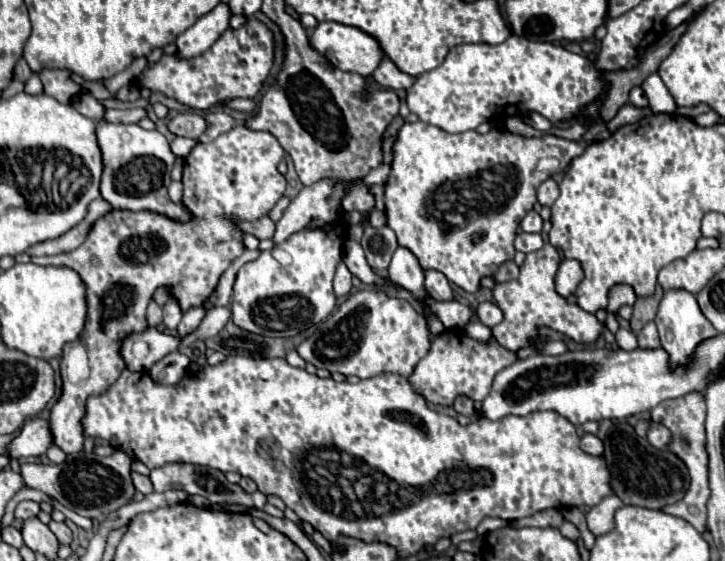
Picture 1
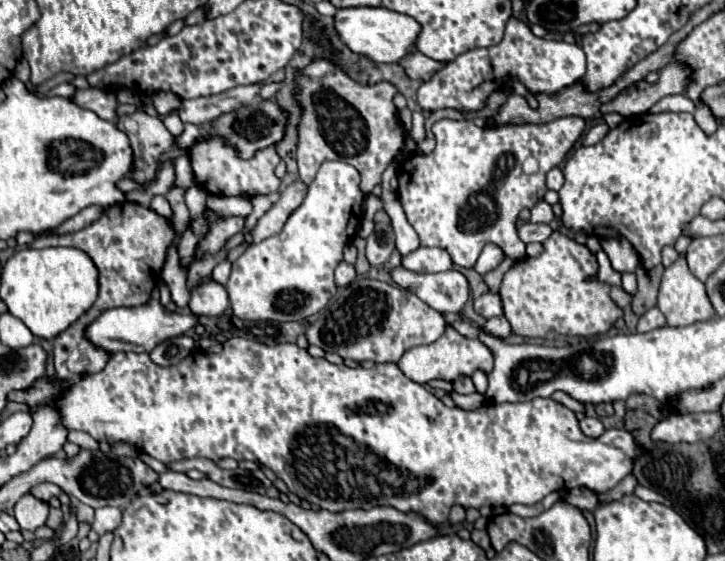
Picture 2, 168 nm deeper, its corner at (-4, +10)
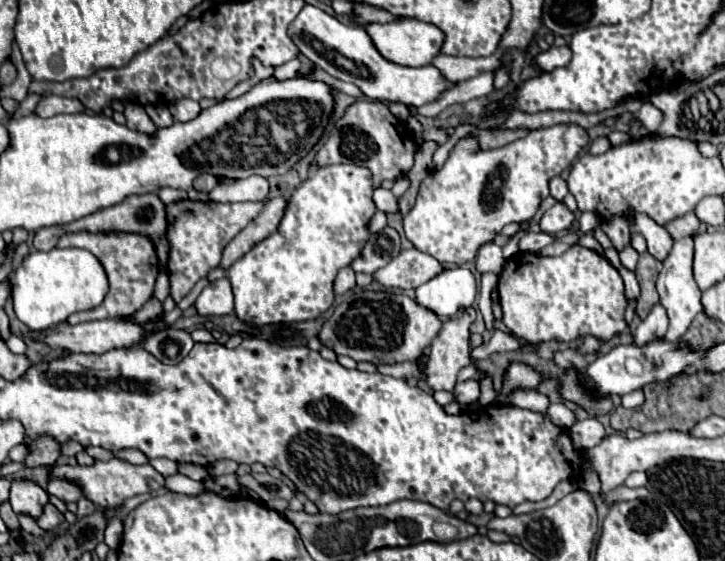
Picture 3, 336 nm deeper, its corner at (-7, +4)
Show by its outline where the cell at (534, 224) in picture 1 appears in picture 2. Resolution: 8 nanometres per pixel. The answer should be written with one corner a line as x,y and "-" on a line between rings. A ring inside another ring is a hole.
544,200
538,202
534,208
532,208
532,216
530,216
530,222
552,222
554,220
554,212
552,212
552,206
546,204

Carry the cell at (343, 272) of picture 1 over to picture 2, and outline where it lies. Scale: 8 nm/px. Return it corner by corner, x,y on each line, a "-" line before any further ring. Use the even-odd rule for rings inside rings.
344,260
336,266
336,286
346,286
350,284
354,278
356,278
356,272
354,272
354,266
352,264
346,264

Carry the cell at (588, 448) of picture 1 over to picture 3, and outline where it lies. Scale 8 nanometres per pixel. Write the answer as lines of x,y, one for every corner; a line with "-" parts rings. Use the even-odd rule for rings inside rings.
597,418
577,420
569,428
569,436
573,436
575,448
593,448
605,438
605,428

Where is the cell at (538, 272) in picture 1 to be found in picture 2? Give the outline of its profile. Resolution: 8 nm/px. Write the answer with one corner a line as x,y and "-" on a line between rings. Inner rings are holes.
554,232
544,242
544,252
536,258
516,262
500,284
504,316
512,330
526,338
544,338
550,330
564,336
606,334
622,316
610,298
610,284
596,280
598,262
594,254
576,240

